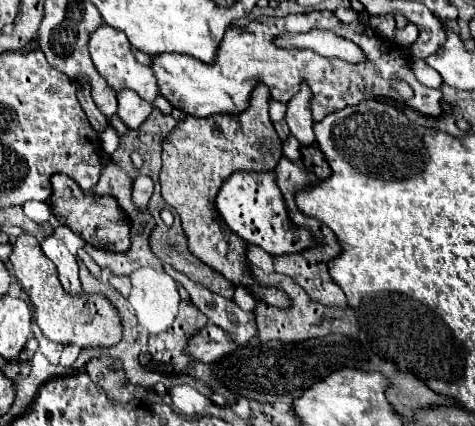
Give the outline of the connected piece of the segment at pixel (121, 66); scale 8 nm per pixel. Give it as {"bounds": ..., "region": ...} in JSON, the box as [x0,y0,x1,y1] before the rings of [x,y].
{"bounds":[89,24,157,102],"region":[[[101,24],[89,38],[91,44],[91,60],[97,68],[97,72],[101,74],[101,78],[107,82],[107,86],[115,88],[115,92],[121,92],[123,88],[133,90],[135,94],[139,94],[143,100],[153,102],[157,92],[157,82],[155,76],[151,72],[149,66],[139,64],[133,56],[131,56],[131,44],[127,40],[127,36],[123,36],[123,32],[119,32],[117,28],[111,28],[107,24]]]}

